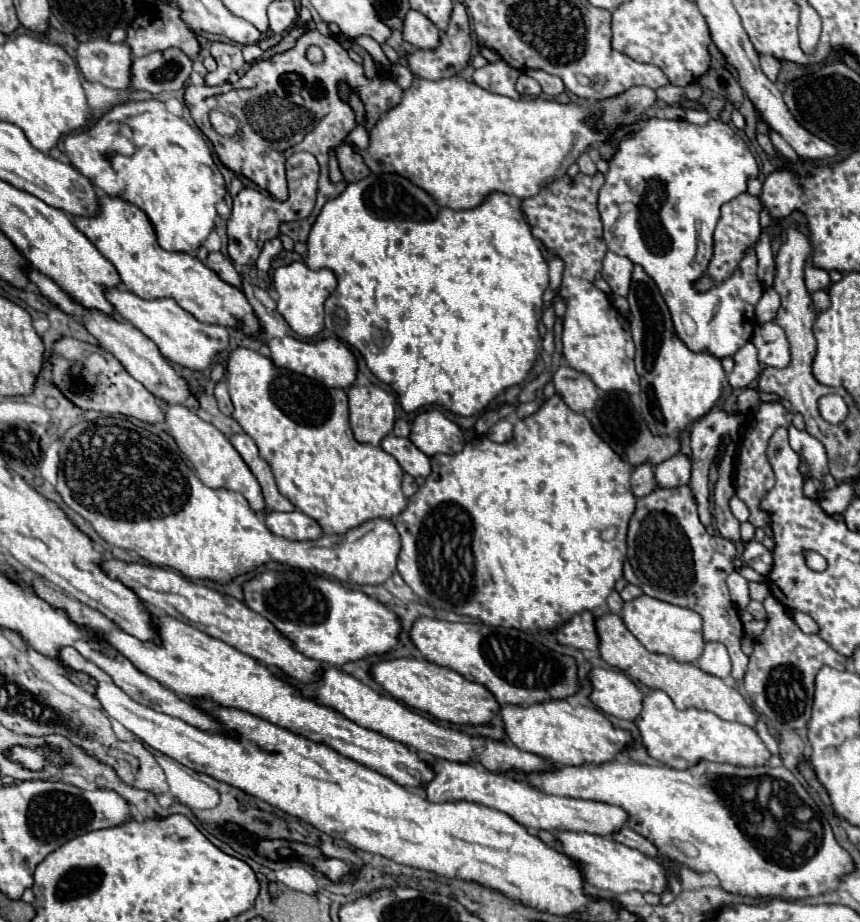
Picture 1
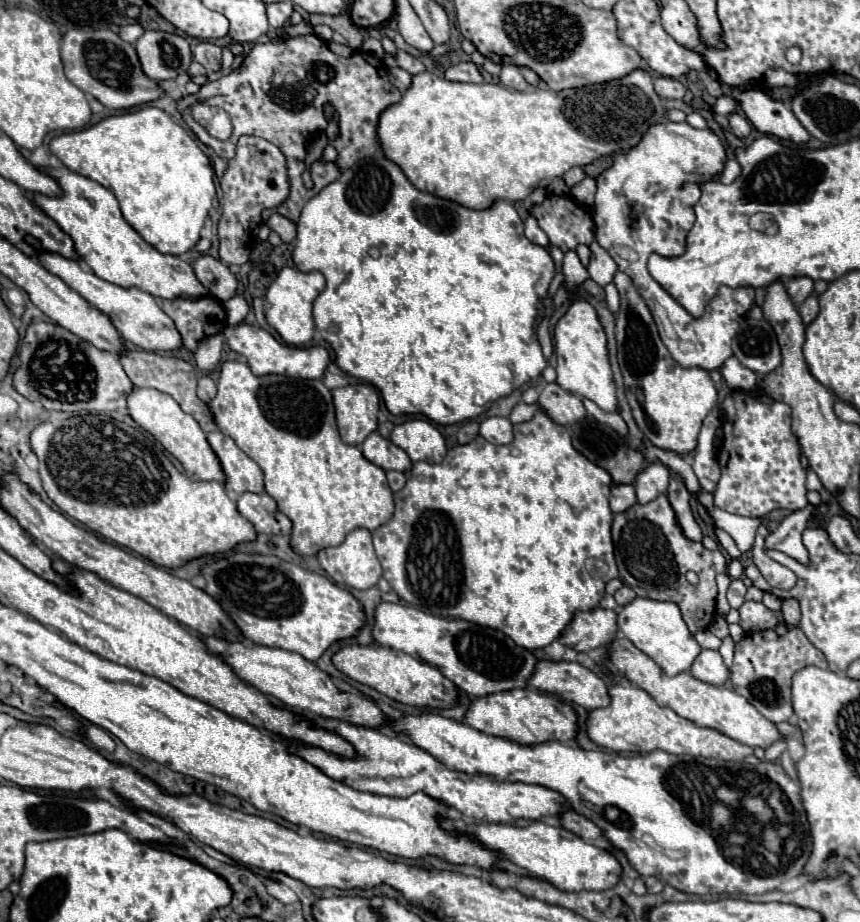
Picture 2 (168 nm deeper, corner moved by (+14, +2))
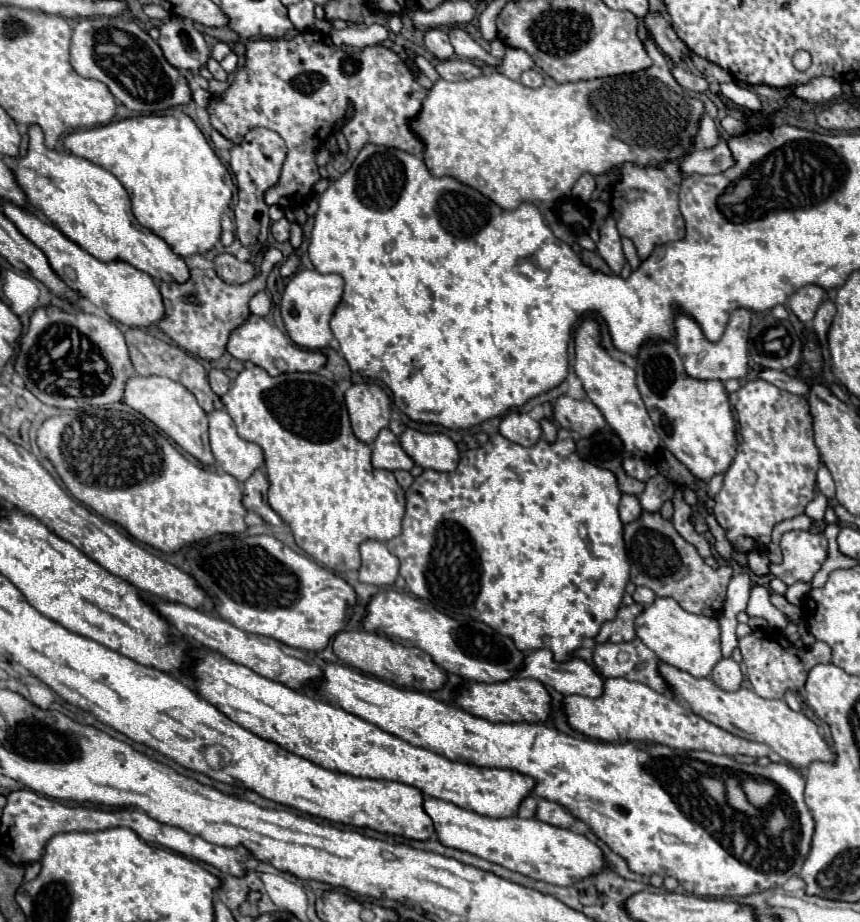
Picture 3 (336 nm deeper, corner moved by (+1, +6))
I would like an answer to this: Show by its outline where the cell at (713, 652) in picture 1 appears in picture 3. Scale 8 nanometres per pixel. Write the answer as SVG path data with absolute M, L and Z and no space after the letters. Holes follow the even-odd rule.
M722 658L712 672L712 680L726 692L734 692L742 686L742 672L740 666L732 658Z

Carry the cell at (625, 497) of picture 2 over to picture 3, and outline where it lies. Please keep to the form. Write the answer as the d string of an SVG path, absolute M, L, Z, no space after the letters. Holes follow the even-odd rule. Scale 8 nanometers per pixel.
M624 494L620 500L620 520L624 524L630 524L630 520L638 520L640 514L642 514L642 506L638 498L632 494Z

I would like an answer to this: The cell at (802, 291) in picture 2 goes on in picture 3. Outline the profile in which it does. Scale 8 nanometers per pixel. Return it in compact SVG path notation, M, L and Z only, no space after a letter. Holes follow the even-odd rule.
M804 286L792 294L788 306L802 324L808 324L814 318L814 312L818 310L818 304L824 300L824 296L826 292L820 286Z

